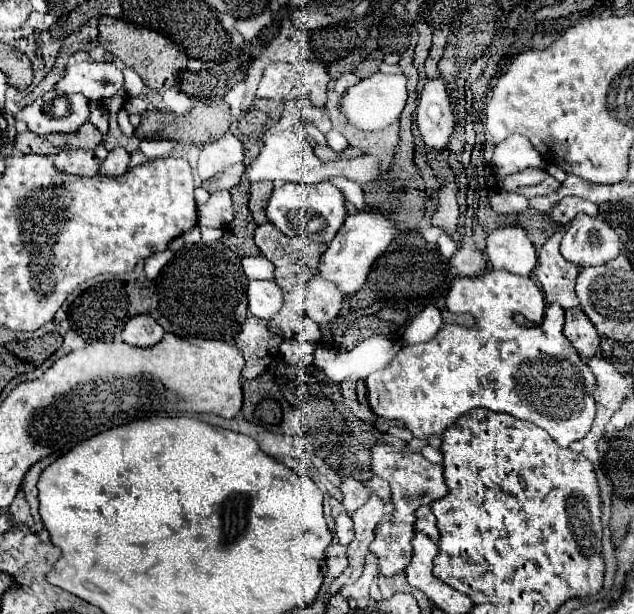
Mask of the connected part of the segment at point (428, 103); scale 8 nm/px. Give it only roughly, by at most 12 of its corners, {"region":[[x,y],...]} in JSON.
{"region":[[428,79],[416,125],[428,149],[450,143],[452,109],[444,81]]}

